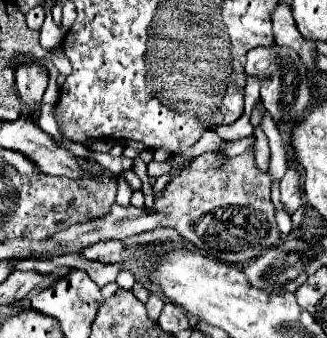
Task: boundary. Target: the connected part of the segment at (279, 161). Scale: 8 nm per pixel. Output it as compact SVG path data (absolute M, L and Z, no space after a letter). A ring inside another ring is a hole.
M262 110L262 122L260 122L260 128L262 132L266 134L268 142L270 142L270 152L272 152L272 158L270 158L270 170L268 170L268 176L272 182L278 182L284 172L286 172L286 146L282 142L282 136L276 128L276 124L272 122L272 116Z

